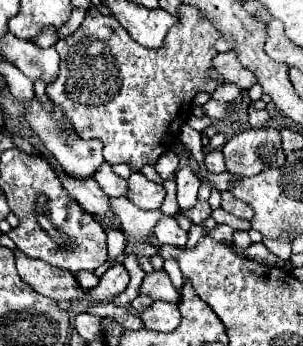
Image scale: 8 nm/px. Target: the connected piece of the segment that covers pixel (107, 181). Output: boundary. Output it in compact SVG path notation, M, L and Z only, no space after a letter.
M105 162L101 168L99 168L99 174L95 172L95 180L99 182L99 186L113 198L119 198L119 196L127 196L127 180L117 176L111 166Z

